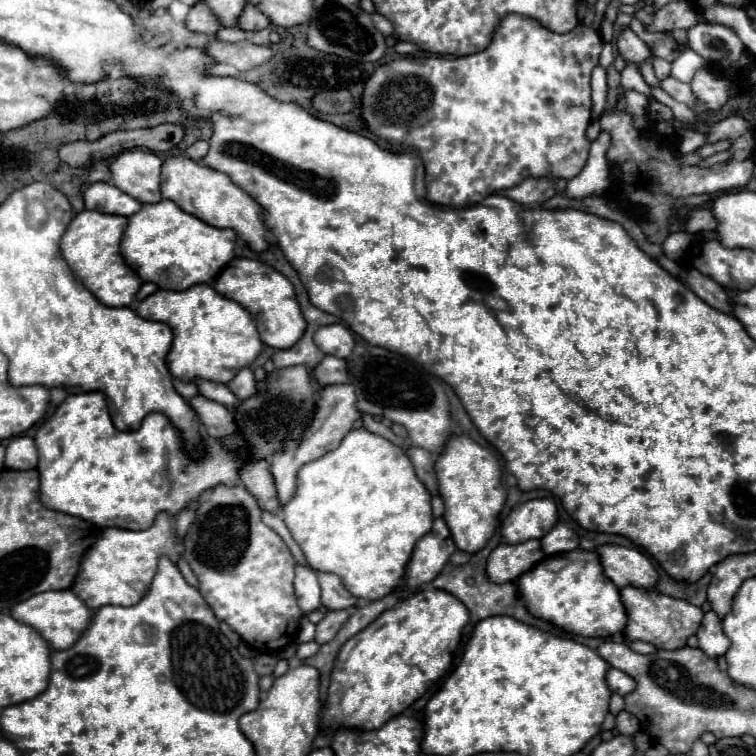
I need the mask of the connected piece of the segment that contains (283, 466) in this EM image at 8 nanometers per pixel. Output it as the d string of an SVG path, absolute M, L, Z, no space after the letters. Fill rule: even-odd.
M352 385L324 387L322 397L318 399L318 403L314 407L312 423L304 429L304 435L300 439L288 439L286 447L282 451L274 453L274 457L270 459L270 471L272 471L274 481L276 481L280 505L284 505L294 495L294 489L296 489L296 471L304 463L320 459L328 451L336 449L340 445L340 441L352 429L354 421L360 417L360 411L354 407L354 403L356 403L356 393L354 393ZM344 403L352 403L352 405L344 405Z

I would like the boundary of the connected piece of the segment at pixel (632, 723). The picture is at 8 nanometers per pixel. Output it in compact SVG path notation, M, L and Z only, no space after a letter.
M620 711L616 715L616 729L620 731L620 735L634 735L640 729L640 723L632 713Z

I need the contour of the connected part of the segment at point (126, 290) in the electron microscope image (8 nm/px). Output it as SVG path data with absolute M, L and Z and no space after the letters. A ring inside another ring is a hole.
M82 211L68 225L60 241L60 255L76 275L76 279L88 287L108 307L130 307L142 281L126 267L120 255L120 237L126 229L126 221L120 215L104 215L98 211Z

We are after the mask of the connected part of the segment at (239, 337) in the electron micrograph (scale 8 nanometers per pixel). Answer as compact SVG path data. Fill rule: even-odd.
M194 285L184 291L156 291L144 299L136 313L142 319L162 321L174 331L174 345L168 353L168 369L178 381L206 379L228 385L236 373L254 363L262 349L256 323L244 307L224 299L210 285Z

